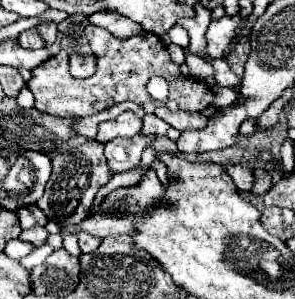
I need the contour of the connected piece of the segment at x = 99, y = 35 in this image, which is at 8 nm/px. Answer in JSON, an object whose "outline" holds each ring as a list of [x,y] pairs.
{"outline":[[[88,25],[86,37],[92,45],[92,51],[96,53],[98,69],[90,79],[74,79],[68,71],[68,57],[64,51],[58,51],[52,55],[46,63],[38,65],[32,71],[32,79],[28,81],[28,89],[36,97],[36,109],[40,113],[50,113],[58,117],[90,117],[106,107],[112,107],[122,101],[134,101],[138,105],[144,105],[152,101],[152,97],[146,91],[146,83],[152,75],[160,75],[168,79],[170,83],[170,99],[176,99],[180,109],[186,111],[202,111],[208,107],[214,99],[212,91],[206,87],[206,83],[180,75],[180,69],[176,63],[170,61],[166,45],[160,37],[150,35],[142,31],[140,35],[134,35],[130,39],[118,39],[110,35],[102,27]]]}

